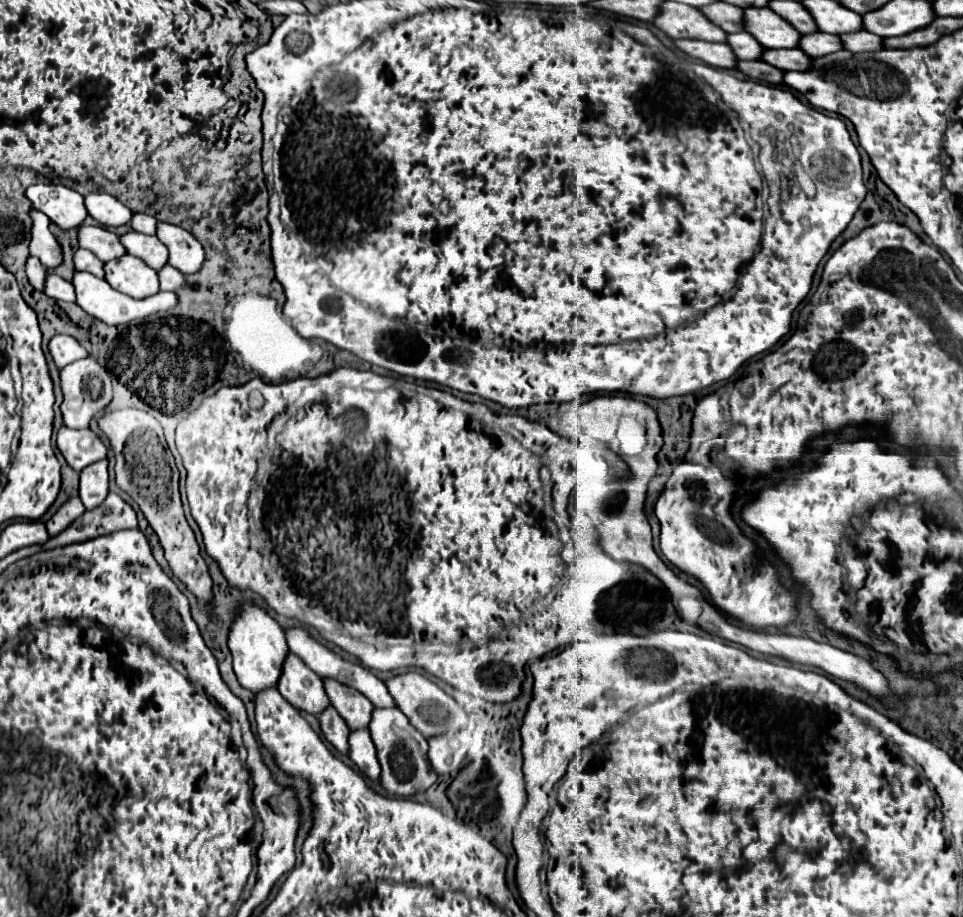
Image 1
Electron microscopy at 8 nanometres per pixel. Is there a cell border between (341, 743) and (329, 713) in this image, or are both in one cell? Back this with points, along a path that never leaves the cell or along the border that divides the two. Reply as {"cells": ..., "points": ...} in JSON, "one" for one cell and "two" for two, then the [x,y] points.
{"cells":"one","points":[[336,718]]}

